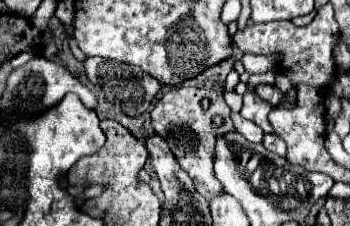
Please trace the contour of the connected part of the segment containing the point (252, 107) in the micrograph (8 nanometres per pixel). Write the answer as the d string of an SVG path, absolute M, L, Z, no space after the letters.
M248 89L248 91L244 93L244 105L242 105L242 109L240 109L240 115L242 115L244 119L250 119L250 121L254 121L256 125L260 125L264 133L272 133L272 127L270 127L270 123L268 123L268 113L270 113L270 111L272 111L272 105L266 103L266 101L262 101L262 99L256 95L254 89Z

